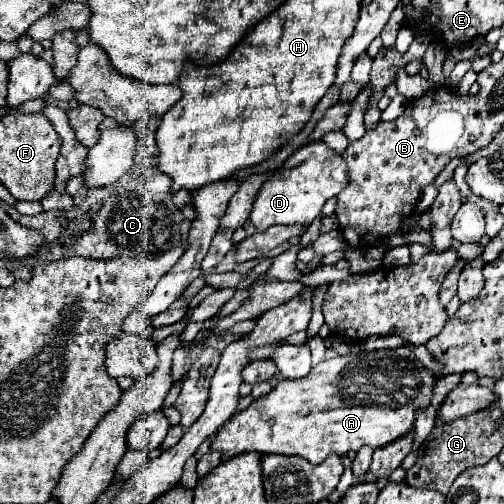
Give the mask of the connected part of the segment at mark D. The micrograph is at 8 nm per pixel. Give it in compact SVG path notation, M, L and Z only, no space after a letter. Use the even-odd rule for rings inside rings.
M324 141L316 145L302 145L292 153L278 169L278 175L268 179L260 189L250 221L258 231L266 231L272 225L310 225L322 211L330 197L336 197L348 185L348 167L342 155L332 151Z

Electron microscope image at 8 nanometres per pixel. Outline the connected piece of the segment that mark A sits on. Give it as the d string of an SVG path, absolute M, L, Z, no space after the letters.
M408 347L326 359L312 367L308 377L296 381L284 379L270 395L256 399L246 411L236 413L220 429L210 451L298 455L316 465L332 453L346 455L364 445L380 449L414 429L414 413L430 405L434 385L434 373Z

